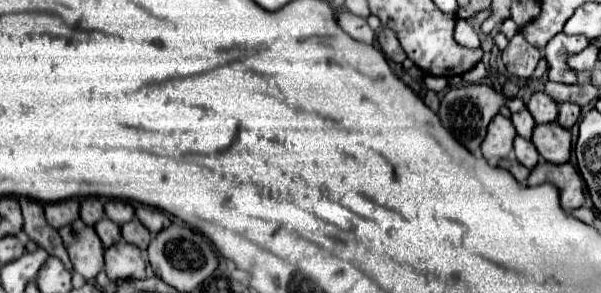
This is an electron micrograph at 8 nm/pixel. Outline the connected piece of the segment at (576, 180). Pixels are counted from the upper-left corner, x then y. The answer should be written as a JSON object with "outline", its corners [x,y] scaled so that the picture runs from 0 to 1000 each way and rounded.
{"outline":[[[902,546],[885,573],[879,635],[895,635],[905,621],[915,621],[932,648],[935,710],[942,724],[952,724],[972,696],[972,614],[952,560],[915,560]]]}

